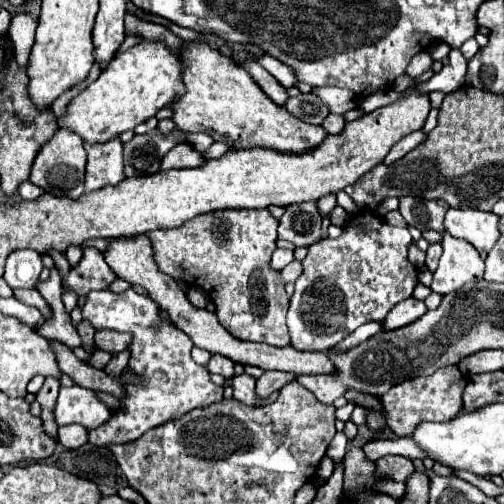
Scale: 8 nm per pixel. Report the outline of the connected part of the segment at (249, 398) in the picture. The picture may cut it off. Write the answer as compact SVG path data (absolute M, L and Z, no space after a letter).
M245 373L233 377L233 391L235 391L235 399L237 401L253 405L253 407L263 407L267 403L273 403L279 395L279 391L275 391L274 394L269 395L269 399L259 399L255 395L255 379L245 375Z

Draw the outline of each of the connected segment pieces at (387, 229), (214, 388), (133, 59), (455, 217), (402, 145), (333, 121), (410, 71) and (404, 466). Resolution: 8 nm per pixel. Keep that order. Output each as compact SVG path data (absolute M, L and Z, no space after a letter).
M371 209L359 211L345 227L341 237L323 239L309 247L303 259L303 273L295 281L295 293L287 313L291 345L299 351L327 351L369 321L383 321L385 315L401 301L409 299L417 285L417 269L407 259L407 247L413 243L407 229L391 227Z
M133 289L123 293L111 291L91 291L83 305L83 317L89 319L95 329L115 329L131 331L133 341L129 345L131 359L129 369L135 371L145 385L125 383L127 395L121 399L123 411L113 411L113 417L93 431L89 431L89 443L109 445L109 443L129 443L139 439L145 431L177 419L195 407L207 407L223 399L223 387L209 381L209 371L191 359L191 339L177 327L161 323L155 313L155 303L147 295L139 295Z
M141 41L117 53L99 79L69 103L67 115L57 119L59 127L77 133L87 143L107 143L119 133L155 117L159 109L175 103L185 93L181 53L191 43L185 41L179 49L171 51L163 41Z
M449 207L445 215L445 231L457 239L467 239L475 249L489 251L499 239L499 217L477 209Z
M413 131L413 133L409 133L407 137L403 137L403 139L389 151L389 155L385 157L383 163L393 163L393 161L401 159L401 157L407 155L411 149L415 149L417 145L421 145L425 139L427 139L427 133L423 133L423 131Z
M331 113L331 115L323 121L323 127L327 129L329 135L337 135L339 131L343 131L345 119L343 119L343 115L333 115L333 113Z
M419 52L411 59L405 74L411 78L417 78L425 71L431 69L433 62L428 53Z
M388 455L376 461L377 475L395 482L405 481L415 467L410 459L399 455Z

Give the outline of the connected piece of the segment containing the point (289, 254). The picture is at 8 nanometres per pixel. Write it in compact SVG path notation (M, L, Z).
M275 249L273 259L271 259L271 267L275 271L281 271L285 265L289 265L293 261L293 251L291 249Z

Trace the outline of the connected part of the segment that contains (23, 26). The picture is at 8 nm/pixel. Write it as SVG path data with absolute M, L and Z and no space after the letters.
M19 11L15 15L11 15L11 23L9 23L9 37L15 45L15 59L21 67L27 65L29 61L29 53L31 53L31 47L33 47L33 35L35 35L35 27L37 27L37 21L25 13L25 11Z

